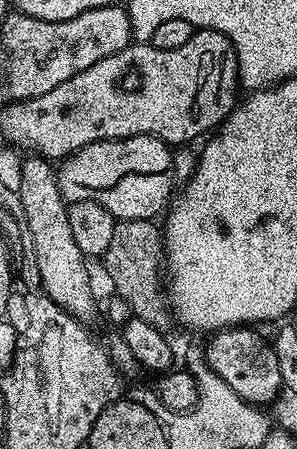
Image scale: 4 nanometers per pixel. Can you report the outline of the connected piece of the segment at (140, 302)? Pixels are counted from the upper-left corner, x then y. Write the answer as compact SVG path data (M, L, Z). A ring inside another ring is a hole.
M121 219L113 229L113 241L101 256L105 269L109 269L110 286L114 294L121 296L129 305L132 316L149 321L158 331L166 332L173 323L171 304L165 290L165 256L163 233L149 219Z

